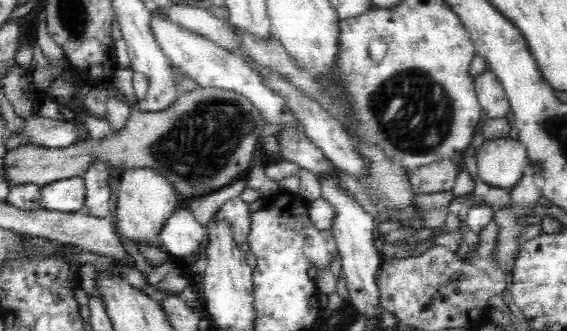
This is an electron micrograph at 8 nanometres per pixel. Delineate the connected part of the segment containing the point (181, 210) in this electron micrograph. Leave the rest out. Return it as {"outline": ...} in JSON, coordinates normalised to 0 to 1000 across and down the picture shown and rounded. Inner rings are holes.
{"outline":[[[316,622],[286,686],[284,749],[300,773],[335,782],[362,722],[362,686],[340,656],[333,628]]]}

